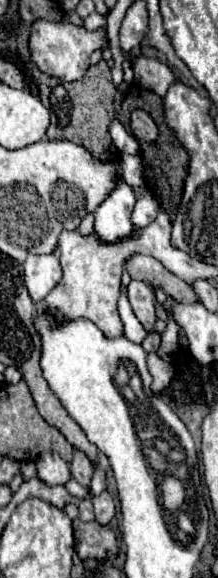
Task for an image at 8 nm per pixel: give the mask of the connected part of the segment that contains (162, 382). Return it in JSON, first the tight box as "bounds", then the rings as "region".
{"bounds":[147,352,173,392],"region":[[[151,352],[147,356],[147,364],[149,364],[149,372],[153,376],[151,388],[153,388],[153,392],[161,392],[173,378],[173,366],[169,362],[161,360],[155,352]]]}

